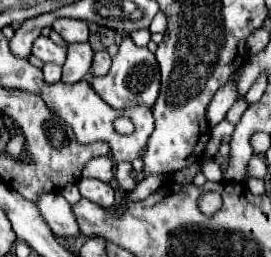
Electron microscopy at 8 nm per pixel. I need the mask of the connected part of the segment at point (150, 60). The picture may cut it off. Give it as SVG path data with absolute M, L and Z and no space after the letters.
M126 35L120 43L118 55L112 61L112 67L108 75L104 77L88 77L92 89L114 109L126 109L134 105L146 105L152 107L158 99L160 91L160 69L156 63L154 53L148 51L148 47L138 47L130 35Z

